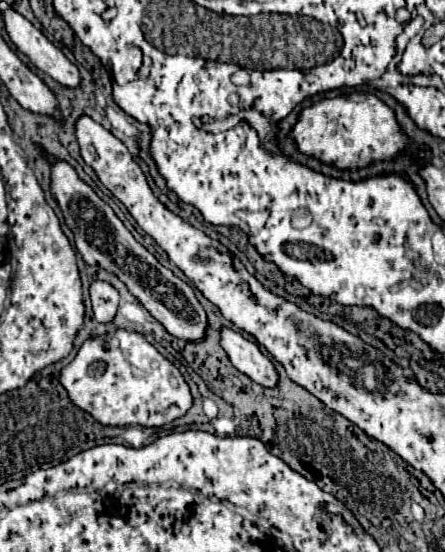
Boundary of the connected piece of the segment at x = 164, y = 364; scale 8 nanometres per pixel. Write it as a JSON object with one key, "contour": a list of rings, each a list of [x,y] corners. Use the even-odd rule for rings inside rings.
{"contour":[[[116,330],[108,342],[102,342],[100,338],[86,340],[76,358],[62,370],[60,382],[78,408],[106,426],[138,424],[160,428],[184,416],[192,406],[190,388],[178,368],[138,332]],[[92,362],[104,362],[104,372],[92,376]]]}

